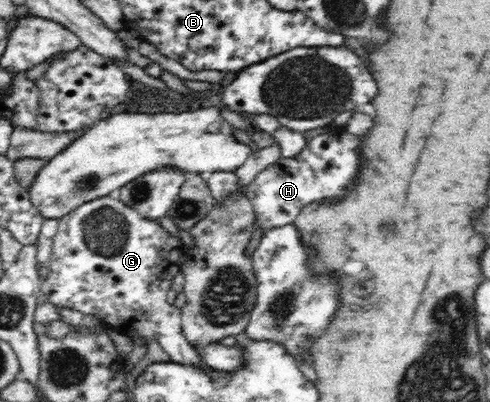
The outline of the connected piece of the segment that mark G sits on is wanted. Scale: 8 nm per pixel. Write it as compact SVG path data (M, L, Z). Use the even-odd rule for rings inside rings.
M116 194L95 198L59 219L58 231L53 238L50 272L41 280L40 292L47 294L49 302L57 308L67 307L95 315L107 328L127 334L131 339L137 336L146 342L157 341L177 364L208 368L182 333L180 309L167 302L171 281L182 270L188 258L187 250L178 236L167 233L159 222L141 218L131 207L123 205Z

